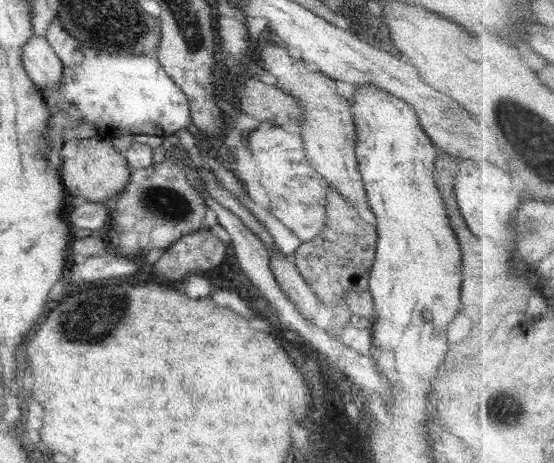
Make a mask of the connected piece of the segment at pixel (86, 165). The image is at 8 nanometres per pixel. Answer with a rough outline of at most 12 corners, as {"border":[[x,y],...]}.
{"border":[[110,138],[79,139],[58,169],[73,199],[107,202],[131,172]]}

